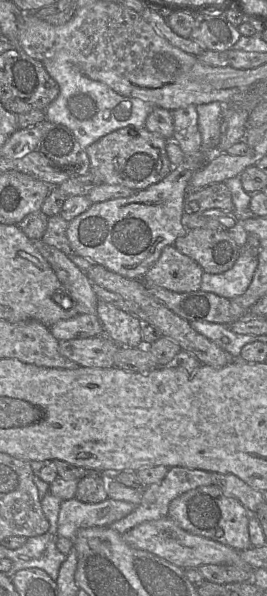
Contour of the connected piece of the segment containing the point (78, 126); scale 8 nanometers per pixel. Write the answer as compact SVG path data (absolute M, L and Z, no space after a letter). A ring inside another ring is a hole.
M46 58L42 63L49 75L58 83L60 89L58 97L45 110L46 120L69 128L84 150L113 131L129 126L144 127L147 116L155 109L151 103L122 96L106 84L90 79L77 67L65 60Z

